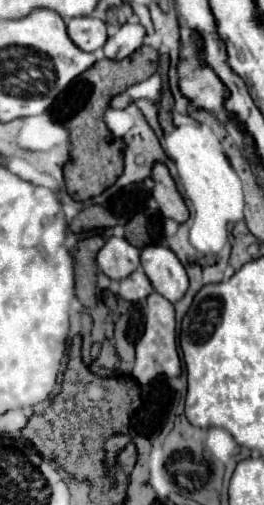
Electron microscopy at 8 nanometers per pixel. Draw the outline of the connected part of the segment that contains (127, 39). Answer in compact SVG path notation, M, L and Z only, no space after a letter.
M123 24L117 34L107 38L103 52L111 60L123 60L131 56L143 44L145 28L141 24Z

